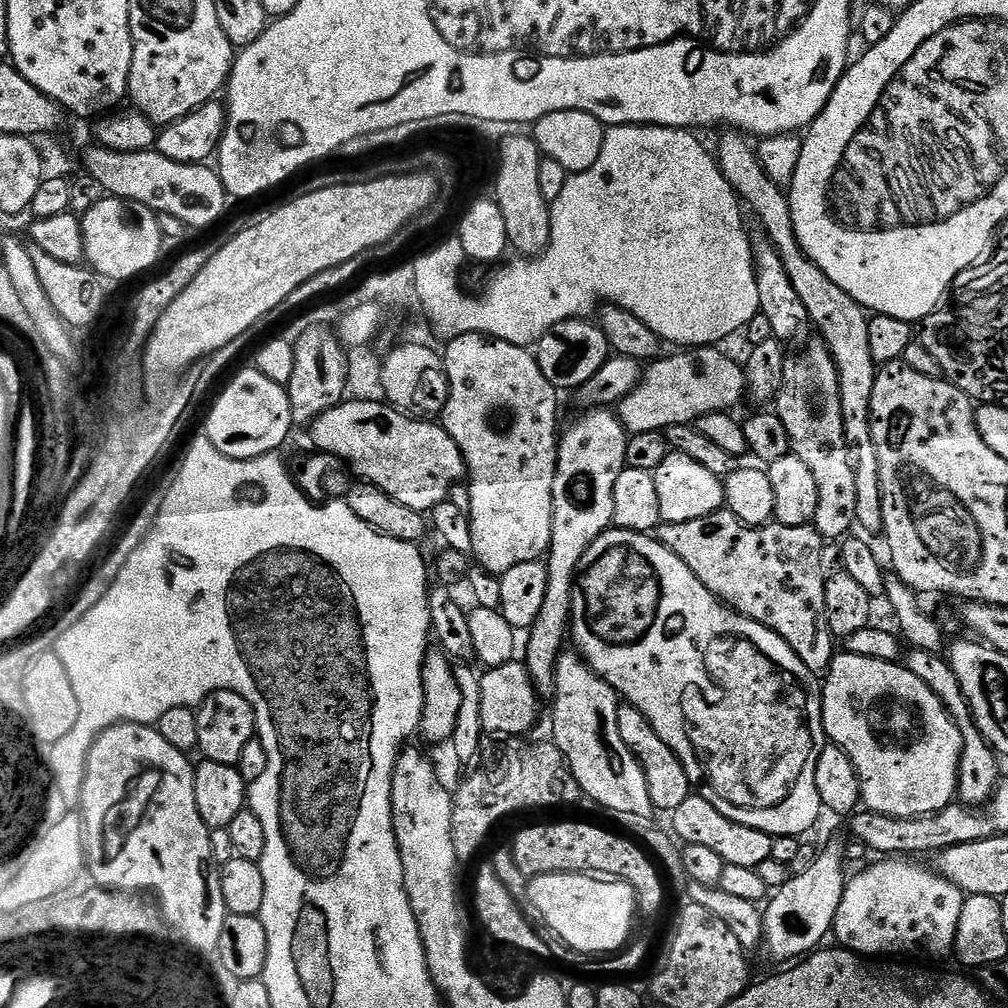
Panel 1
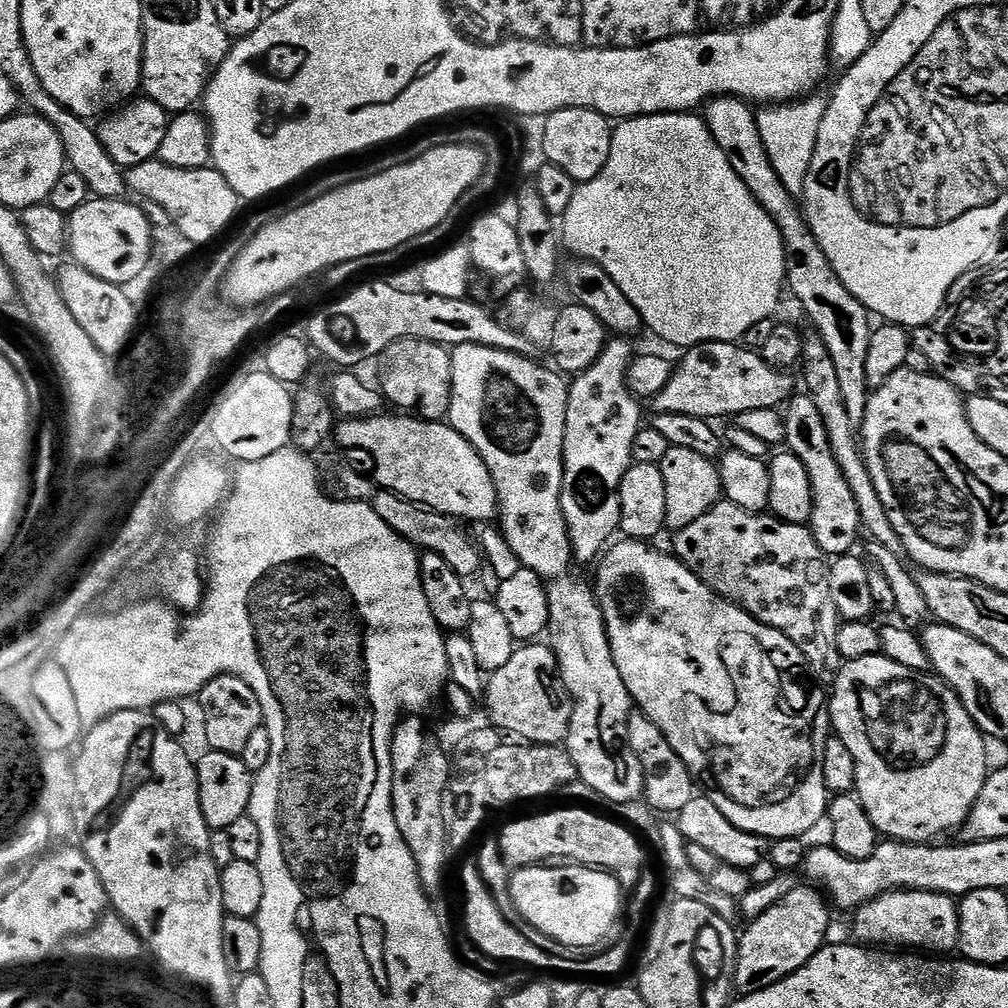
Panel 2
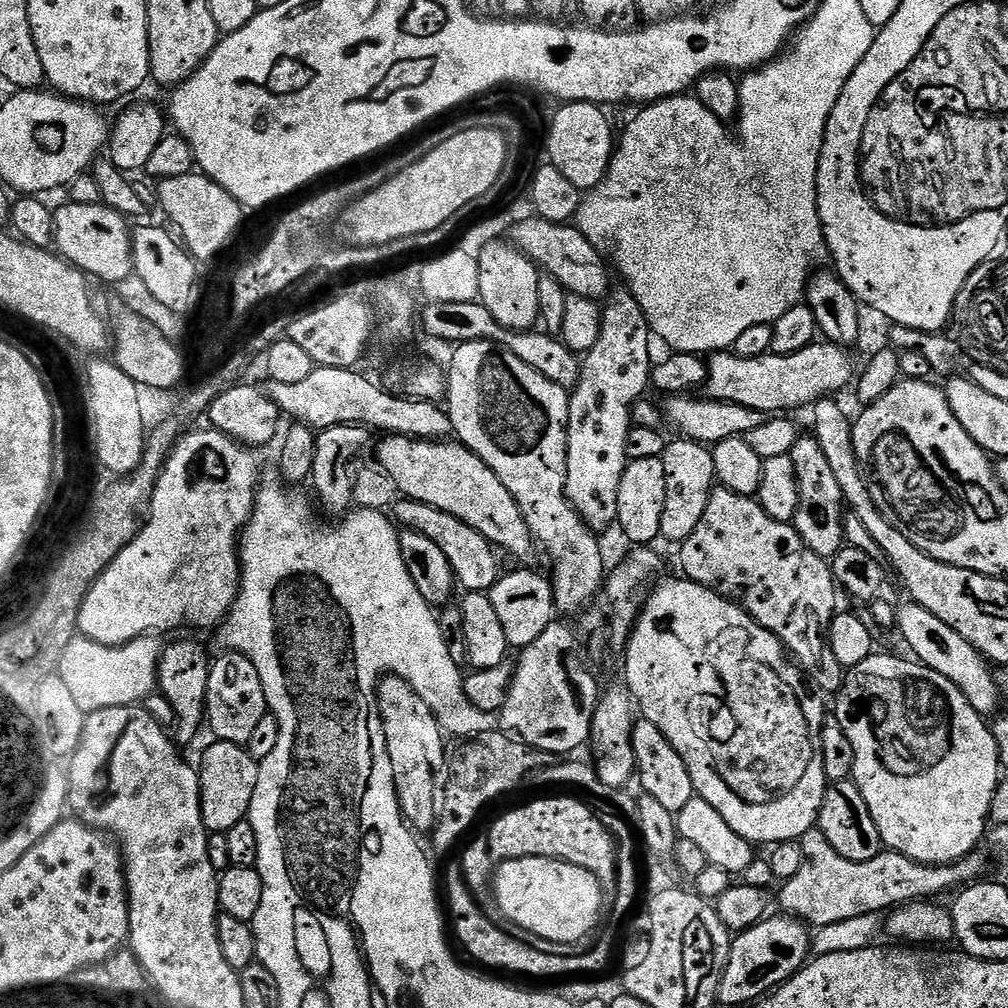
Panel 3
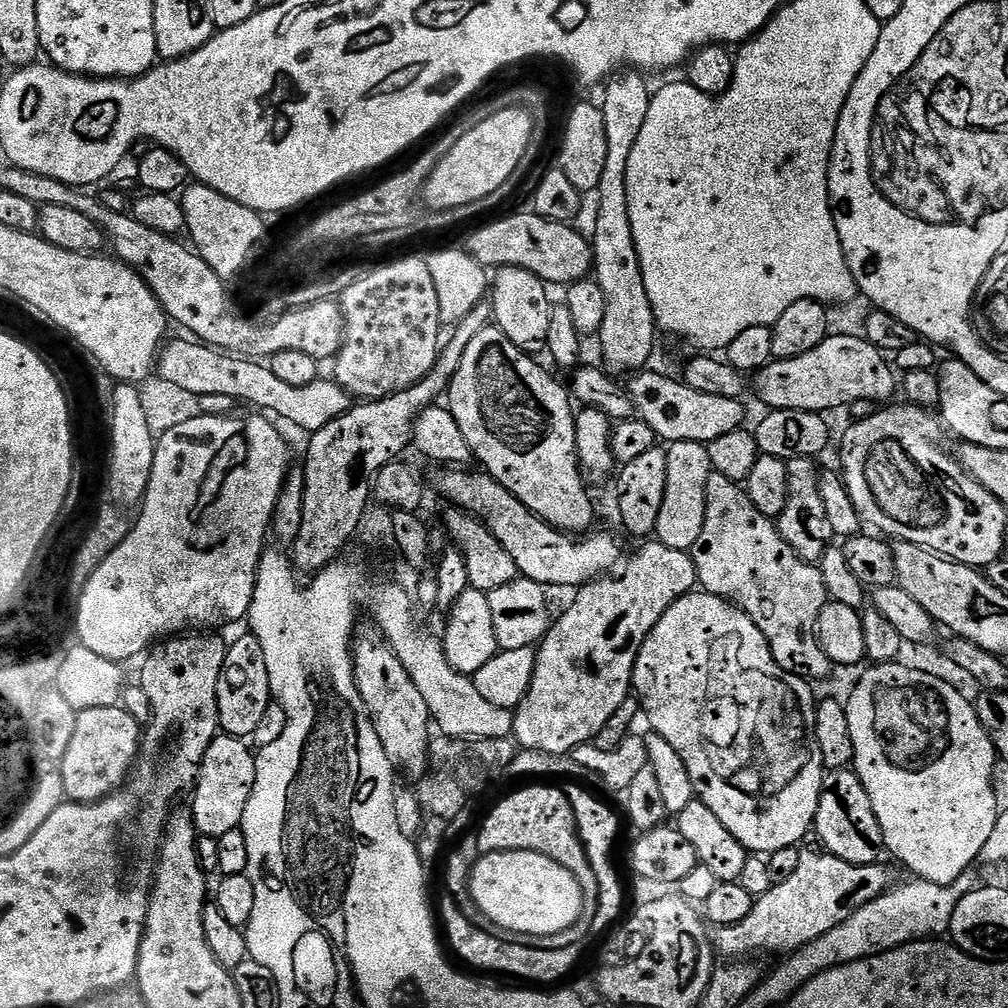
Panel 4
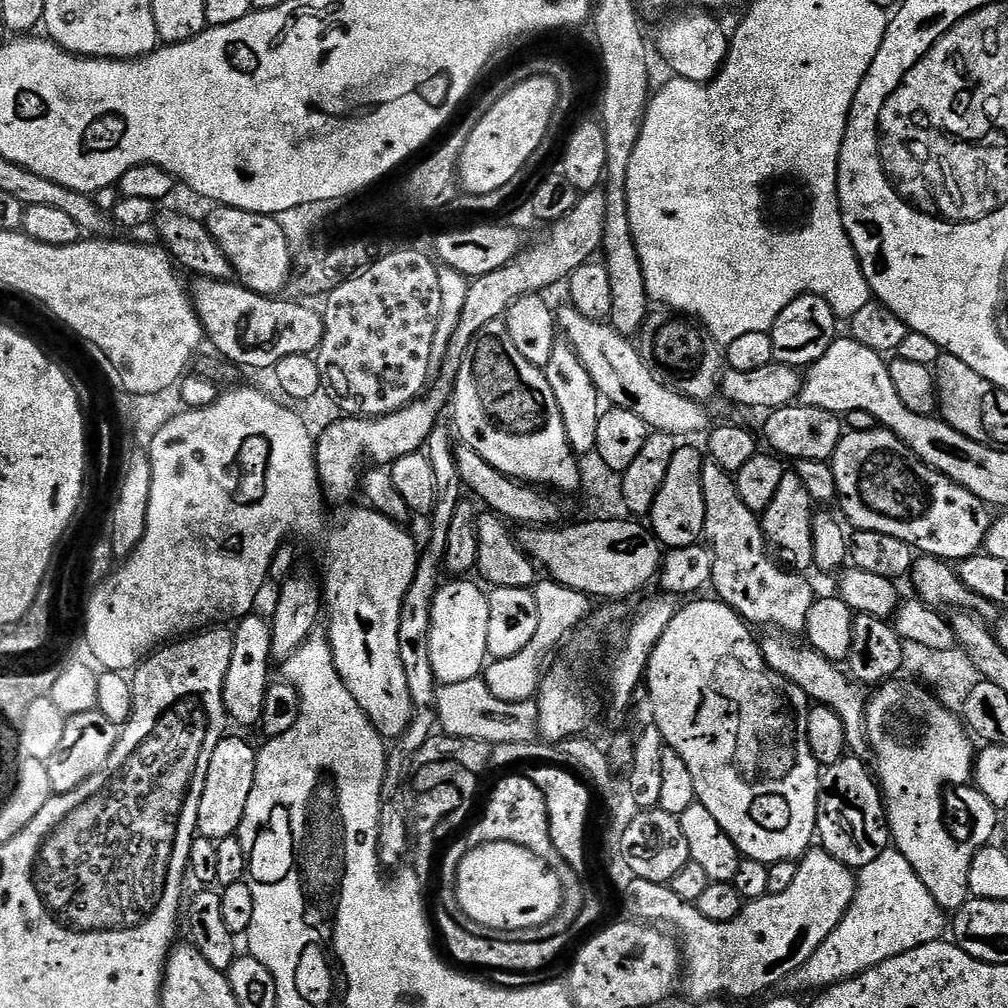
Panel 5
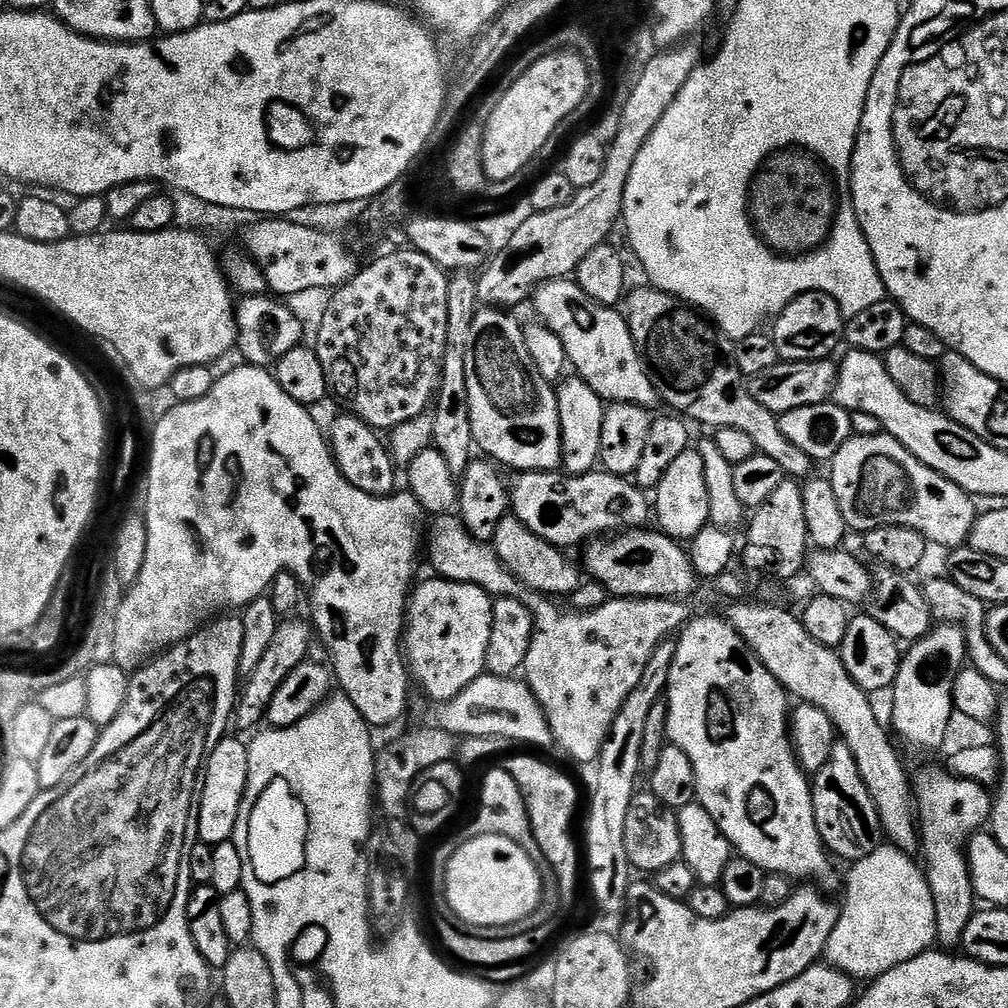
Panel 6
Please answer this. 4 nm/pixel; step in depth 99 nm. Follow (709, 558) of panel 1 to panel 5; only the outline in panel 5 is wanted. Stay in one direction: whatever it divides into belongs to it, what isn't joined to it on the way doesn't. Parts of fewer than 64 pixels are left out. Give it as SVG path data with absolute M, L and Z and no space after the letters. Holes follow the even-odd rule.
M711 458L705 459L702 470L702 498L706 498L703 539L714 558L711 587L716 588L715 595L749 625L769 624L769 629L784 634L803 633L814 599L811 586L801 573L777 563L764 537L761 517L742 502L733 473L722 470Z

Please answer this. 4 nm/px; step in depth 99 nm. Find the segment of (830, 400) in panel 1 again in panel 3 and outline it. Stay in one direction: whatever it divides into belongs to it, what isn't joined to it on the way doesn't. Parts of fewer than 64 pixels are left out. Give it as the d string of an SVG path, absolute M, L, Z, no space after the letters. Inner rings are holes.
M802 434L794 442L790 455L794 462L794 474L798 478L798 510L791 525L802 538L802 542L806 542L810 550L814 550L814 554L831 561L846 544L844 539L846 505L842 498L842 489L834 479L826 454L822 454L822 446L818 446L815 436Z

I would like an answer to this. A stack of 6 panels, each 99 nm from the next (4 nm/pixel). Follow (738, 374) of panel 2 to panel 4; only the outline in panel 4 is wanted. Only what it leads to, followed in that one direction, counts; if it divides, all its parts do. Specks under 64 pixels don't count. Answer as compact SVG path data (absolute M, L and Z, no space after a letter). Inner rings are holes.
M828 336L810 354L802 354L798 358L789 360L773 359L771 363L755 373L756 392L769 409L775 410L802 410L803 412L818 412L828 414L831 408L843 409L845 406L856 403L860 399L877 402L888 402L893 399L892 391L897 391L898 380L894 375L894 368L886 361L885 353L874 347L870 341L862 338L830 337Z

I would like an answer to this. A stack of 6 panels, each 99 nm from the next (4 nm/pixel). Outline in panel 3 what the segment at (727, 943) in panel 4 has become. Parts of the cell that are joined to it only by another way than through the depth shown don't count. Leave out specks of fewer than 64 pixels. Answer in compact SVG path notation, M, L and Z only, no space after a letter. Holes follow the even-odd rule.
M819 827L811 828L799 841L804 861L794 878L783 881L780 904L787 915L813 929L834 926L850 918L884 914L913 902L924 902L929 899L927 896L940 896L951 888L959 889L973 878L983 877L980 875L984 872L984 856L980 850L952 864L923 864L891 850L882 850L869 861L851 861L835 852Z

